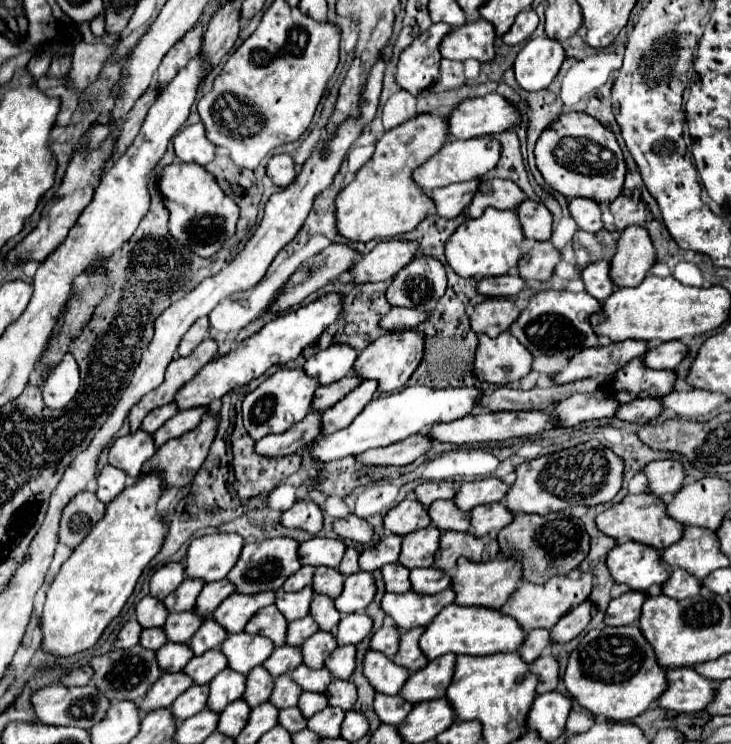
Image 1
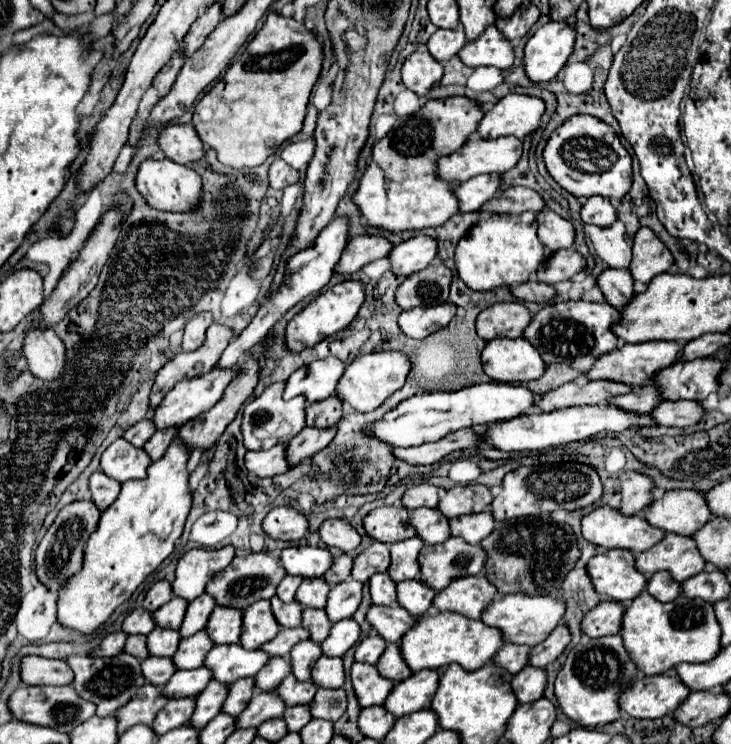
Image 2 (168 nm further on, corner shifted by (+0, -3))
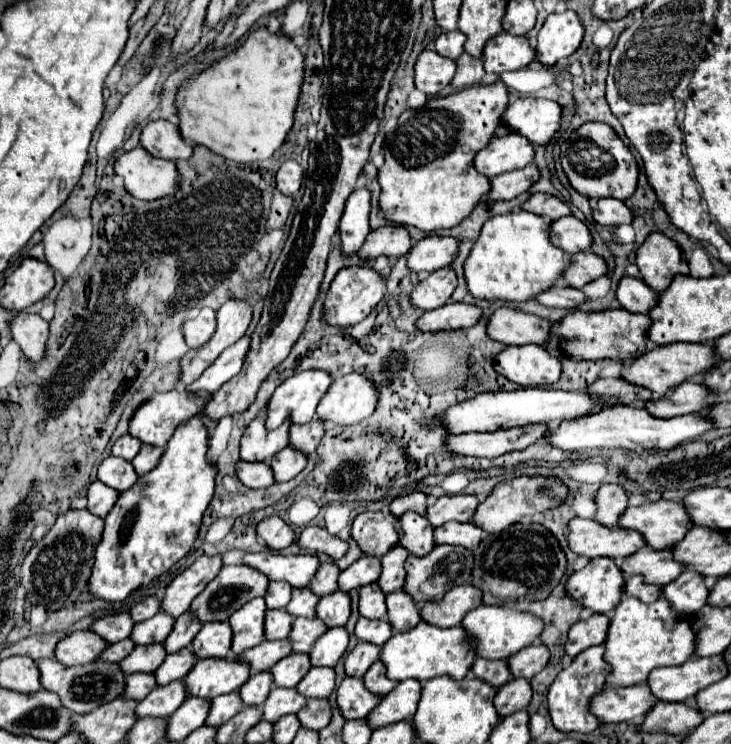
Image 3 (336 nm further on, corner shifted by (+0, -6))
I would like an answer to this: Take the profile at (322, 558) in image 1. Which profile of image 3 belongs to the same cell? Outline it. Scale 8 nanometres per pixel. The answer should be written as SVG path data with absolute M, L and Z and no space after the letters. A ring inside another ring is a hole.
M250 553L244 557L244 563L262 571L272 581L286 581L292 587L308 587L314 579L320 559L316 555L280 555L280 553Z

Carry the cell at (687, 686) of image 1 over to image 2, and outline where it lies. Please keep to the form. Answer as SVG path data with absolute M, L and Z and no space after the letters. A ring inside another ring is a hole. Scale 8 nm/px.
M640 676L618 700L620 710L634 718L662 718L672 714L690 690L676 676Z

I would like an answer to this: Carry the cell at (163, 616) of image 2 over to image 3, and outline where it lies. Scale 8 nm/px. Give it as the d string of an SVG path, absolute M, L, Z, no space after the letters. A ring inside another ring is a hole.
M160 611L152 619L146 619L142 623L136 623L136 627L132 631L132 639L134 639L136 645L162 643L170 635L174 623L176 623L176 619L172 619L168 613Z

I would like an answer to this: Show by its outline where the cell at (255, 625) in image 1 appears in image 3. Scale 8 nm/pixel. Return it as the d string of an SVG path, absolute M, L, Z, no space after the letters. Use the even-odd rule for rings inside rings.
M258 597L246 603L230 617L230 625L234 631L232 637L234 655L242 655L246 649L252 649L264 641L264 613L266 603L262 597Z

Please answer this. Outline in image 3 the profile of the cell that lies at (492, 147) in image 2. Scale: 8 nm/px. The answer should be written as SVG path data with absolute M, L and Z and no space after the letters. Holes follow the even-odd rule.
M518 133L494 135L490 143L474 157L474 167L480 175L494 177L506 171L522 169L534 159L534 145ZM492 171L496 171L492 175Z

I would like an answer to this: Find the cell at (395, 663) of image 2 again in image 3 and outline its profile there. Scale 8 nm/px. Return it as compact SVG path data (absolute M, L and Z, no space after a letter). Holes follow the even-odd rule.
M380 659L366 671L364 683L366 683L368 691L378 693L378 695L388 695L398 685L398 681L392 681L386 677L386 669L384 669L384 663Z

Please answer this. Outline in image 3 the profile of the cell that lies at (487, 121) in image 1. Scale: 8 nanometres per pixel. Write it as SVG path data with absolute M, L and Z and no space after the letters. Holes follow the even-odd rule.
M514 99L502 113L502 123L536 145L546 145L560 125L562 109L548 99Z

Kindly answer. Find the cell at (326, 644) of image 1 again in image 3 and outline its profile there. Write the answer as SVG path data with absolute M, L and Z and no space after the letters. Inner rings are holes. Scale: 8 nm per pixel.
M292 653L284 659L280 659L280 663L276 663L276 667L270 669L270 673L274 675L274 685L276 687L296 687L302 677L310 671L312 663L308 653Z

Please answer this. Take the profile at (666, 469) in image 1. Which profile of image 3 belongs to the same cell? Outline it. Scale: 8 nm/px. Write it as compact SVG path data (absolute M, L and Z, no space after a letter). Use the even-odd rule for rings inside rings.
M606 483L600 487L596 503L598 503L598 513L594 519L602 525L612 527L620 521L622 513L628 509L628 491L618 483Z

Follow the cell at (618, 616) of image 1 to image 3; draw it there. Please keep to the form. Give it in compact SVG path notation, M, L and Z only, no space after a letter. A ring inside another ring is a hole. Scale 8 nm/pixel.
M594 613L588 619L578 621L568 633L566 653L570 657L576 657L580 651L592 645L602 645L606 641L608 625L610 625L610 617L604 613Z

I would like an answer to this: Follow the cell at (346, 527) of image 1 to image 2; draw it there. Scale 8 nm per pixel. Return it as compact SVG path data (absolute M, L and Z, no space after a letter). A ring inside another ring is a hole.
M324 520L320 524L318 532L326 546L340 548L342 552L350 552L350 550L358 548L358 544L360 544L358 532L352 526L344 524L342 520Z

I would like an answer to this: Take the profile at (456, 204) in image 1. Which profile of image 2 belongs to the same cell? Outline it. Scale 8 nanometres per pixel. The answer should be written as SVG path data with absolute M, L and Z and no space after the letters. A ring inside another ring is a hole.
M476 176L472 180L466 180L462 184L454 186L454 194L460 200L460 212L474 212L480 210L484 202L488 202L490 198L494 198L500 190L500 176Z

